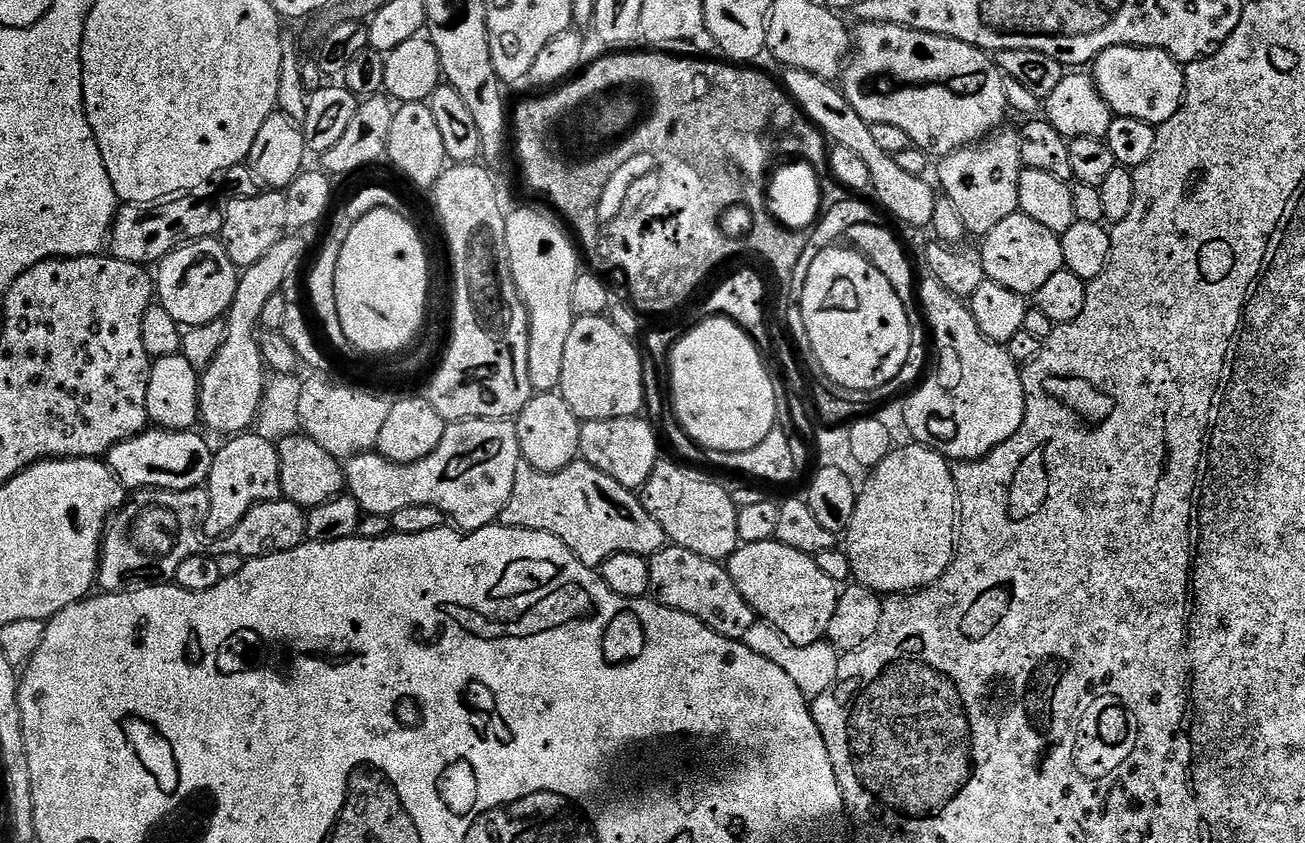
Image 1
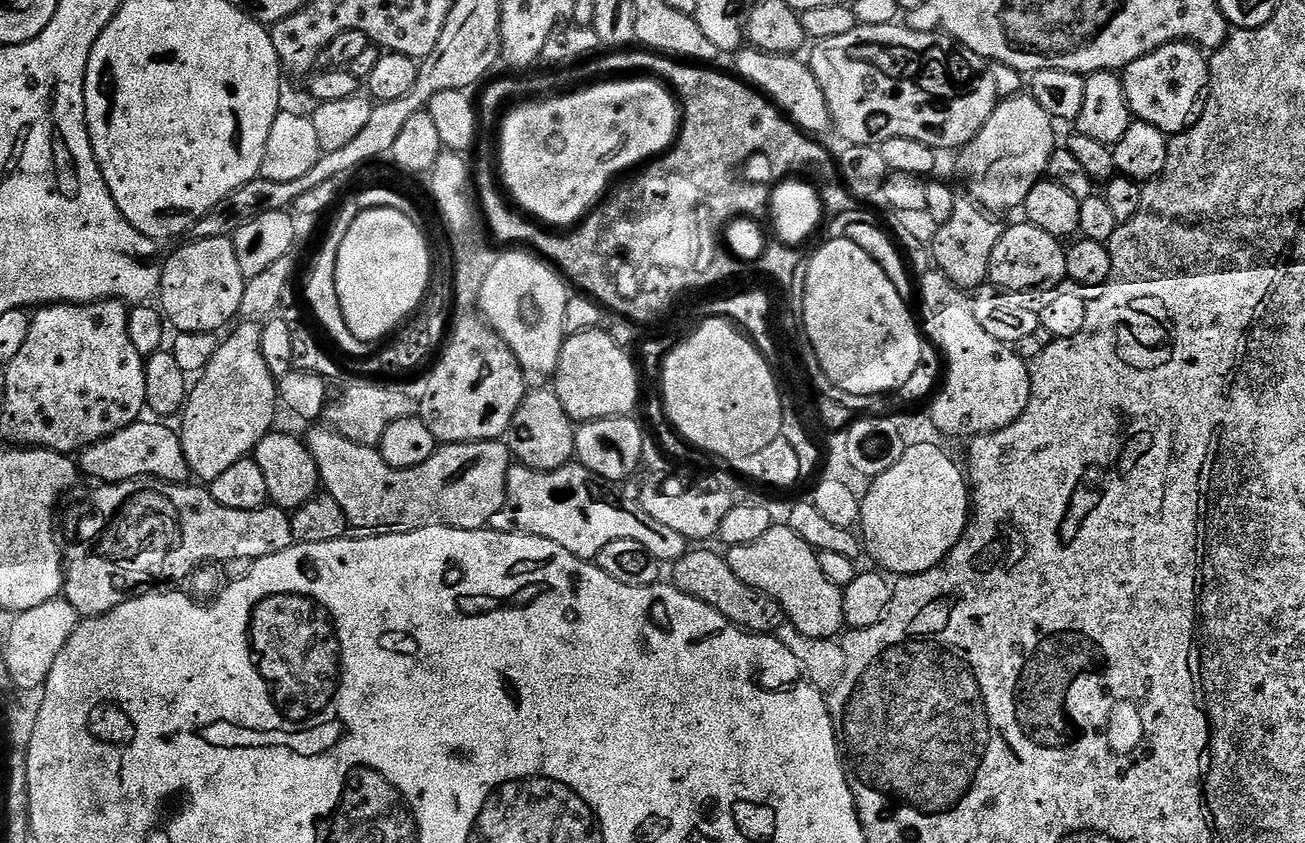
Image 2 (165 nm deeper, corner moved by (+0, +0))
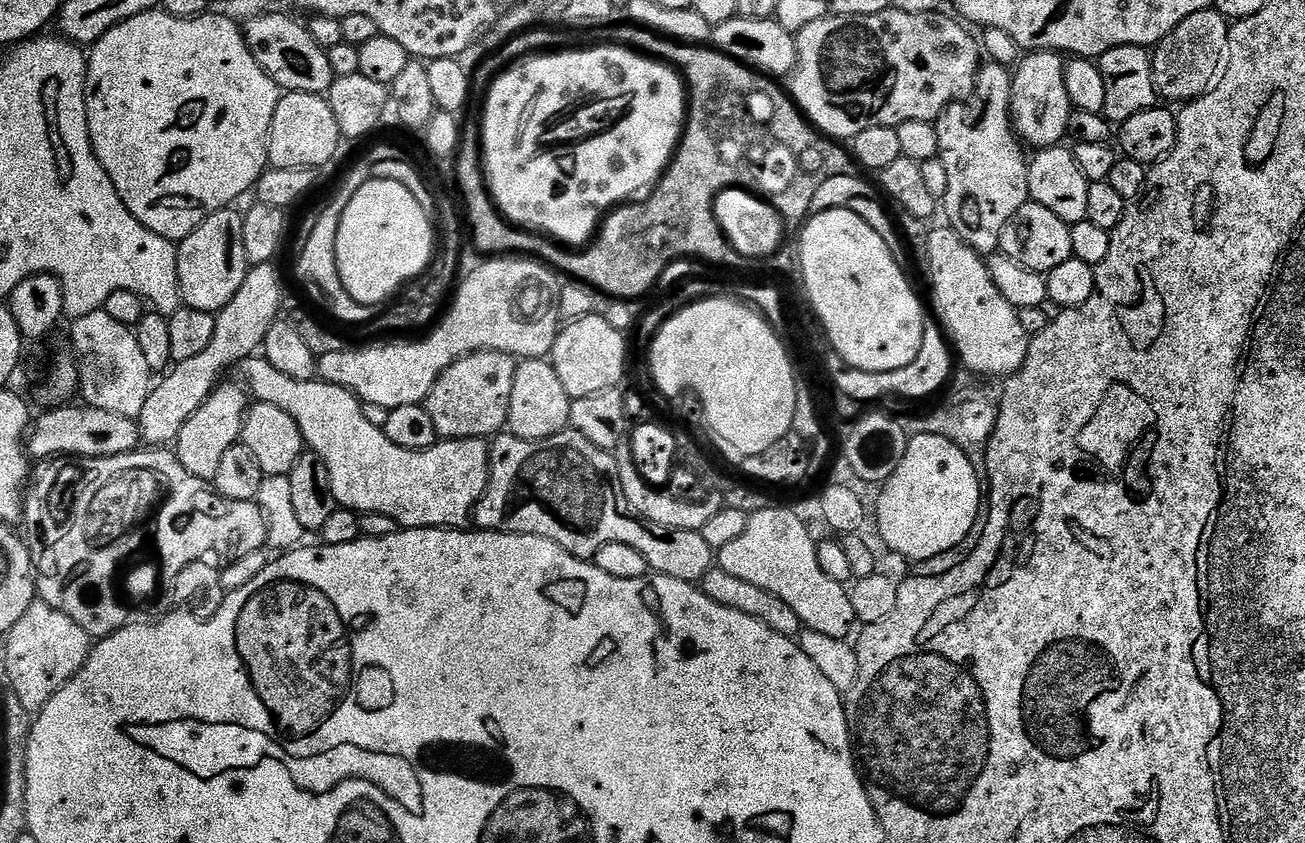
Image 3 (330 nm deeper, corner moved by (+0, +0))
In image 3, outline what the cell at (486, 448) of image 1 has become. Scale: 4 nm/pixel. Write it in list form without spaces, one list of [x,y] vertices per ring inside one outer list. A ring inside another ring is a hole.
[[[253,354],[243,357],[235,365],[234,372],[247,395],[253,401],[273,405],[282,410],[295,422],[307,449],[314,455],[327,472],[331,484],[332,496],[337,505],[345,511],[351,511],[364,516],[374,515],[388,517],[397,527],[407,531],[420,529],[463,529],[473,515],[480,497],[488,486],[488,465],[490,463],[490,448],[482,440],[464,440],[444,442],[433,446],[427,452],[405,454],[401,448],[388,441],[379,427],[376,428],[362,414],[364,410],[361,401],[344,387],[329,382],[307,380],[297,382],[285,375],[278,374],[263,355]]]

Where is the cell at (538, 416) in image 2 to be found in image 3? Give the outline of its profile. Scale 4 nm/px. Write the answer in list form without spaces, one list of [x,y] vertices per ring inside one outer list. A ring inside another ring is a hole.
[[[540,360],[521,363],[514,372],[507,431],[512,431],[520,440],[548,440],[569,427],[573,407],[574,402],[558,382],[558,374],[551,363]]]

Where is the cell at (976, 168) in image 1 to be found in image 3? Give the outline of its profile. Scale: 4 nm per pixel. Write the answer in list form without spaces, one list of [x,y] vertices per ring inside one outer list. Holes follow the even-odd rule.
[[[1038,52],[1031,58],[1021,59],[1015,65],[1012,76],[1012,127],[1029,149],[1055,148],[1068,132],[1068,119],[1074,115],[1074,109],[1066,90],[1065,63],[1063,55]]]

